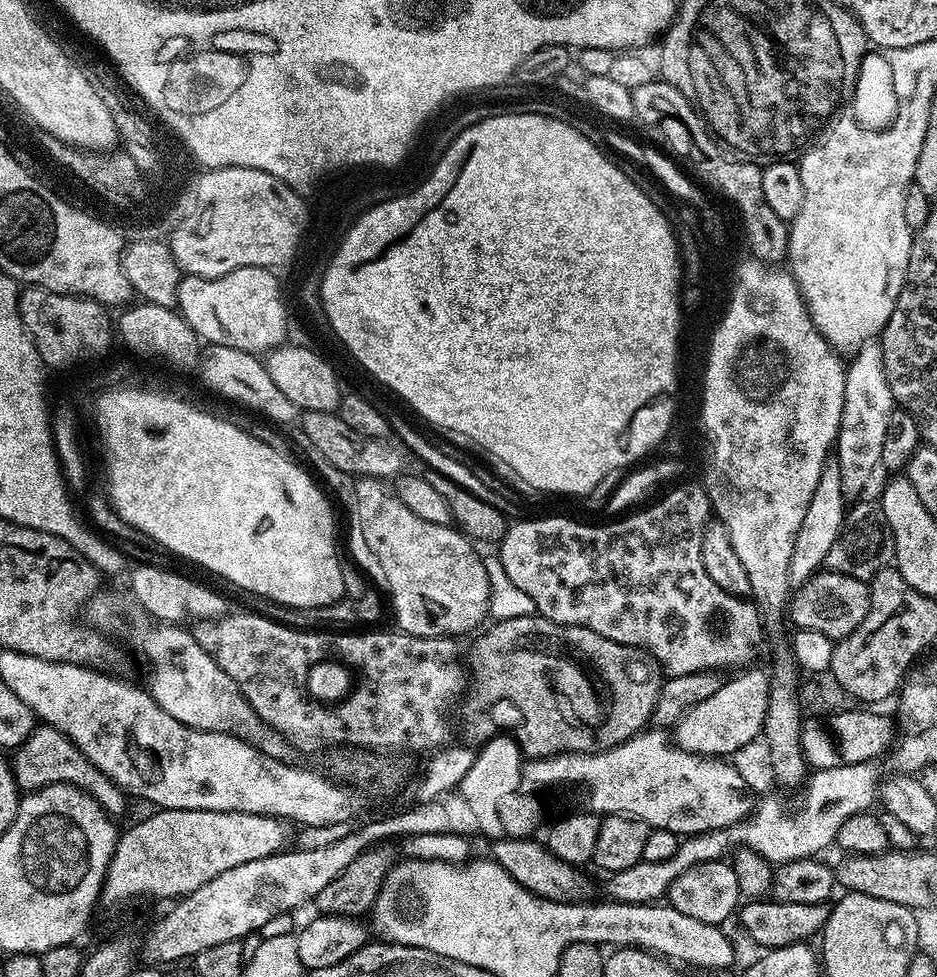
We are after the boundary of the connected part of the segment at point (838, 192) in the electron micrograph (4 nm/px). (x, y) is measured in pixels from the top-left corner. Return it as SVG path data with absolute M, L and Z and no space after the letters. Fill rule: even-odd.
M829 123L823 129L823 136L824 145L813 143L798 160L802 200L790 224L786 260L792 263L790 275L800 288L800 297L804 299L816 331L830 349L840 354L855 354L883 332L904 288L914 235L913 229L908 229L908 216L904 213L904 187L913 183L908 177L908 168L914 168L912 160L918 162L918 153L916 144L912 144L912 156L896 152L892 160L880 160L880 156L876 156L876 160L860 160L856 168L848 168L848 160L840 164L840 128ZM888 164L892 164L892 168L900 164L900 168L896 168L896 172L884 172ZM822 174L839 175L840 181L826 182Z

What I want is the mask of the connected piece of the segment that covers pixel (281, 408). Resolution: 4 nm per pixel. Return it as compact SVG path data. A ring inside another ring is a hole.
M208 344L205 349L198 356L200 380L214 395L232 404L241 404L252 412L261 412L266 419L277 420L280 424L297 419L296 405L282 394L282 390L278 390L278 386L274 386L274 378L270 378L265 361L259 355L221 344Z

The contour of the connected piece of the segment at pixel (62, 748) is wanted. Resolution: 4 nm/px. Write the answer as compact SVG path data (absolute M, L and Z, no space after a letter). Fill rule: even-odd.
M41 725L31 738L15 751L12 765L17 781L24 781L26 774L29 774L28 780L32 783L32 789L27 791L27 796L40 796L40 792L48 792L48 788L70 788L74 784L80 787L80 796L88 796L88 800L92 800L92 804L96 804L96 808L100 808L100 816L104 816L106 822L113 822L112 813L115 813L116 796L120 794L119 789L111 783L108 777L100 774L100 771L77 750L75 743L51 725Z

